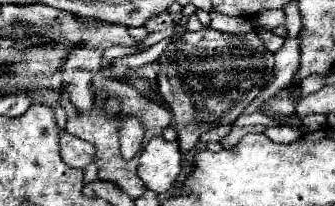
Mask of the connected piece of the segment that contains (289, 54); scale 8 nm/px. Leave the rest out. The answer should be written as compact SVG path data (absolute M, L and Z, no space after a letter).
M299 35L297 37L285 37L285 45L275 53L275 67L273 67L273 75L269 85L261 91L261 95L245 109L245 113L255 113L263 101L271 99L277 91L281 91L283 87L287 87L293 77L295 71L299 71L299 63L301 63L301 51L299 51Z

